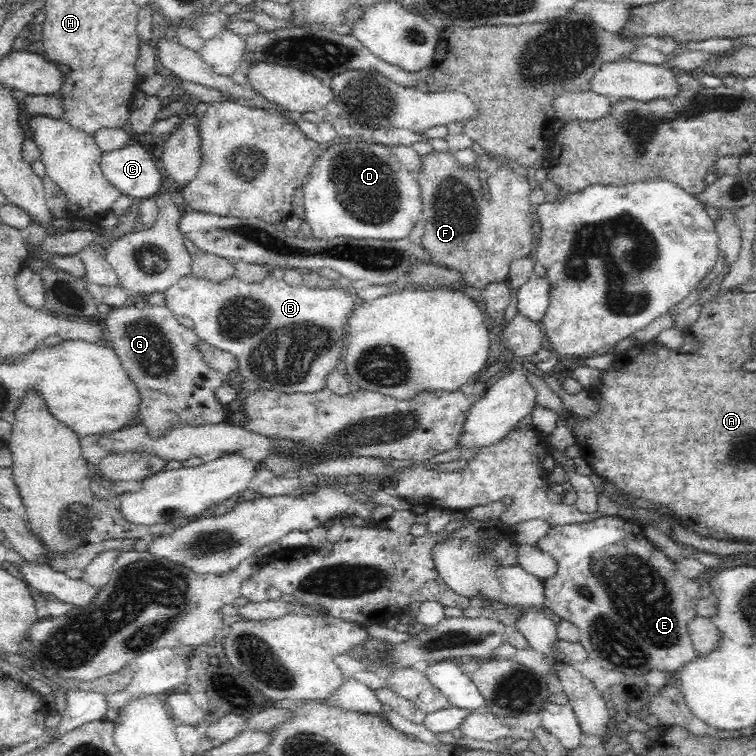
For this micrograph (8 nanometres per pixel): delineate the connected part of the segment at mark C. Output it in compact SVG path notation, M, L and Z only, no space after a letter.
M140 145L104 153L100 167L104 177L118 187L122 195L132 198L154 198L162 186L162 174L152 158Z

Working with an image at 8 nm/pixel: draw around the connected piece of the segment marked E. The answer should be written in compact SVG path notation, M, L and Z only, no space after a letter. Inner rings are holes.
M606 516L592 520L591 522L552 526L548 534L538 540L537 548L540 548L542 552L552 556L556 565L558 565L556 574L542 581L543 605L552 610L552 612L555 612L560 618L569 620L578 627L580 636L579 642L580 645L584 647L584 651L586 651L586 655L588 655L587 658L592 658L596 664L600 664L600 666L606 668L606 670L616 669L627 676L634 675L642 677L643 674L650 672L650 670L658 670L658 672L665 672L669 675L674 672L674 670L681 669L685 664L688 664L688 662L700 657L700 653L696 651L693 639L690 637L688 622L694 620L697 616L696 606L697 601L700 599L700 596L702 596L702 586L700 586L700 582L682 576L677 570L677 564L671 562L656 545L650 543L645 538L643 529L636 525L636 522L621 519L620 517Z

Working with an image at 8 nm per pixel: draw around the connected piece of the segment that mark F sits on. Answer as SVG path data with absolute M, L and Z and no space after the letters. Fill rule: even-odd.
M434 151L421 156L423 170L416 176L421 190L422 212L420 222L424 223L424 234L419 245L429 254L429 263L434 266L456 270L463 283L478 290L483 290L492 282L507 280L509 266L512 261L532 255L534 237L537 234L537 217L533 211L533 204L529 201L529 194L534 185L532 177L518 175L506 168L493 156L478 156L473 169L460 165L452 153ZM480 172L486 172L491 197L484 199Z

